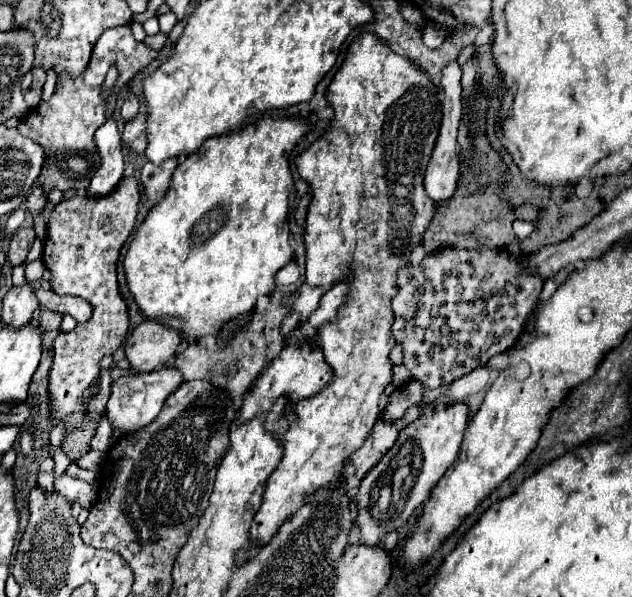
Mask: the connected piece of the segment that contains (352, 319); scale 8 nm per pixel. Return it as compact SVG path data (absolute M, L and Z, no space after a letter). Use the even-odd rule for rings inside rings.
M360 33L350 43L346 59L326 91L326 99L334 109L330 129L294 161L300 177L306 179L312 187L312 203L308 209L304 235L306 283L298 289L298 293L286 299L286 305L300 313L300 321L306 321L306 317L316 309L320 297L332 287L334 281L352 275L350 293L348 301L338 309L336 323L322 325L316 337L316 345L324 351L326 361L334 369L334 381L316 397L304 399L294 407L300 423L288 427L284 421L284 399L280 399L272 413L266 417L264 425L280 437L284 445L284 457L278 469L268 477L264 503L252 521L250 537L258 543L268 543L280 523L302 505L308 493L314 493L316 487L326 487L328 483L336 481L346 457L364 445L374 423L378 421L382 413L380 399L386 385L392 381L392 361L388 355L396 341L390 331L394 323L394 311L390 303L398 293L398 271L408 265L410 253L422 243L422 235L434 215L434 201L424 193L422 179L434 149L434 141L438 137L442 103L438 89L428 73L416 67L408 57L394 53L374 33ZM394 205L406 205L410 219L394 219Z

